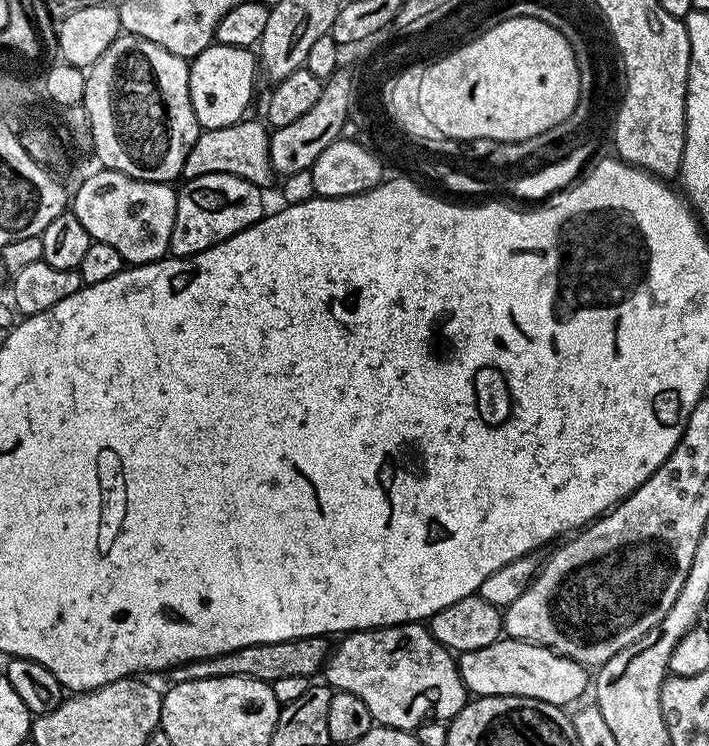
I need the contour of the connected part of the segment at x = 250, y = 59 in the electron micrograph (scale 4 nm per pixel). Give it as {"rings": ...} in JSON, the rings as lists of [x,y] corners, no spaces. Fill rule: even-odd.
{"rings":[[[211,43],[206,50],[191,57],[188,69],[190,102],[201,129],[225,128],[245,119],[252,91],[256,88],[258,60],[249,49]]]}

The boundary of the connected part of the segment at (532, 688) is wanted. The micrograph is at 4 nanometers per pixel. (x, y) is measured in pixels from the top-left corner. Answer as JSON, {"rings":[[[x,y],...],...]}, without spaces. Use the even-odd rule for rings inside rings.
{"rings":[[[495,640],[490,646],[482,646],[482,650],[459,653],[458,663],[464,687],[473,697],[525,696],[569,706],[575,705],[575,700],[590,688],[590,672],[584,665],[525,640]]]}

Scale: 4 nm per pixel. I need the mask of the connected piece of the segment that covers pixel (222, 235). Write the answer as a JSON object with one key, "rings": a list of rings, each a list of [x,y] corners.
{"rings":[[[225,172],[202,174],[202,178],[184,180],[176,193],[174,230],[170,238],[173,257],[197,256],[202,250],[254,226],[266,214],[261,185],[246,182]]]}

